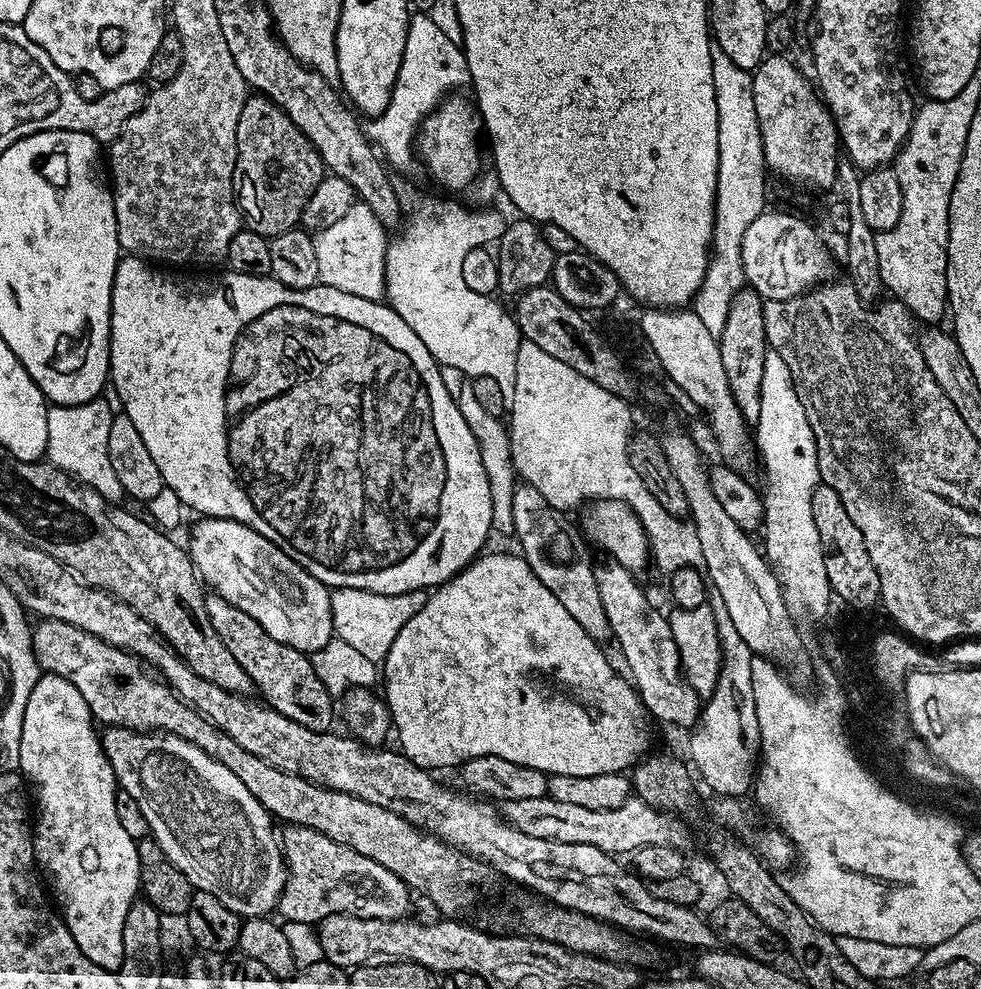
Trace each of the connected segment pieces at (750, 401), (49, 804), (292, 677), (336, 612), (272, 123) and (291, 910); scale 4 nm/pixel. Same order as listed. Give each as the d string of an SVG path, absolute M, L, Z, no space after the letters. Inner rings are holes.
M747 286L738 289L730 302L730 314L726 314L726 326L718 338L730 394L734 394L734 402L738 402L738 410L742 410L742 418L748 426L758 422L762 410L762 370L770 350L764 313L764 300L755 290Z
M44 672L38 678L38 686L30 690L26 714L22 714L19 771L31 787L32 784L36 787L36 796L40 799L40 824L38 820L32 845L39 871L46 877L51 895L52 892L56 895L55 903L64 917L64 924L70 934L74 934L78 950L82 950L90 962L102 966L108 972L116 972L123 960L123 923L127 911L141 891L140 868L137 841L132 840L118 822L116 775L104 757L104 747L100 745L98 728L96 732L95 727L97 725L90 706L86 706L86 698L82 698L78 686L74 686L74 682L65 676Z
M205 595L204 605L218 638L226 642L226 650L230 650L238 666L246 670L246 674L252 680L253 689L264 695L261 696L263 703L278 714L298 722L298 726L306 726L306 730L327 732L333 727L334 697L327 692L326 686L315 673L311 659L305 653L294 650L282 642L274 642L274 638L270 638L266 630L262 630L262 626L254 622L254 618L250 618L250 614L238 610L238 606L226 602L220 596Z
M347 586L335 589L330 598L332 611L332 630L334 636L342 639L347 645L354 646L363 657L375 662L382 662L398 638L398 630L426 606L429 593L425 590L414 590L406 594L374 594L370 590L350 588Z
M252 94L242 106L242 114L238 114L236 175L236 207L240 210L243 227L271 238L300 224L302 210L310 194L318 190L318 182L324 180L326 169L320 152L312 145L310 138L306 138L306 134L302 134L302 130L294 126L291 118L268 97Z
M288 824L285 829L279 837L279 842L288 869L288 880L284 884L284 892L280 895L278 905L278 912L284 915L285 921L315 925L330 914L350 914L358 918L379 920L402 920L409 915L410 889L393 872L386 870L386 866L378 866L378 862L358 854L358 850L350 850L350 846L342 846L326 838L326 834L318 834L318 830L310 830L297 824Z

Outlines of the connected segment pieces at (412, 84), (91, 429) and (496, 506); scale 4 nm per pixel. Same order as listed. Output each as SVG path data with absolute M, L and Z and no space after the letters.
M413 15L408 22L404 61L398 70L398 78L392 91L392 104L382 115L367 121L369 141L383 153L393 169L396 167L396 170L408 170L404 168L410 167L412 160L414 164L416 134L420 131L420 124L425 116L430 115L445 96L463 89L460 87L463 84L465 87L468 83L468 63L463 47L450 42L450 38L446 38L446 34L438 30L431 15Z
M101 398L85 404L49 407L46 430L48 431L47 463L58 470L68 473L81 484L90 486L102 494L102 498L113 502L125 499L126 493L122 482L118 482L118 474L114 474L114 466L110 462L108 443L110 442L110 422L112 413Z
M464 382L460 392L456 396L456 405L460 407L462 418L466 418L466 426L470 426L470 434L480 447L482 454L482 467L486 470L486 482L490 482L490 502L492 503L492 527L497 533L512 532L514 526L514 490L518 483L518 477L512 466L511 438L505 421L499 416L489 414L484 407L474 398L474 386L470 382Z

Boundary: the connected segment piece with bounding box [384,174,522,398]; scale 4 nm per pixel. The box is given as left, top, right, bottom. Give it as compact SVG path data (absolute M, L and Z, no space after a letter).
M407 175L392 176L394 194L398 194L401 209L406 210L406 219L399 231L389 239L386 250L384 296L387 303L400 315L402 322L406 322L406 326L410 326L410 330L414 330L414 334L426 342L426 350L430 350L437 364L452 369L456 374L465 372L468 378L494 378L498 386L502 386L504 395L510 398L514 394L518 348L522 341L516 317L511 311L504 312L503 306L496 301L498 299L470 290L462 278L462 260L466 254L475 247L485 247L499 241L509 221L504 220L500 212L475 212L472 208L463 208L440 196L420 196L419 190L404 176Z

